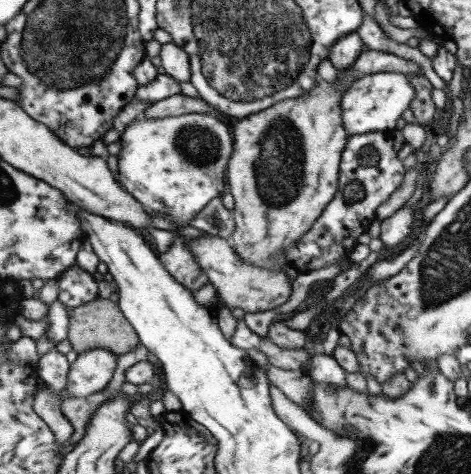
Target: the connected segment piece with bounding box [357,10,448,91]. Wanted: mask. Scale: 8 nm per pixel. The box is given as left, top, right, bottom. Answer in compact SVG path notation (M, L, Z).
M364 10L362 13L364 13L364 20L362 20L357 33L364 45L371 50L388 51L398 57L403 57L420 64L422 74L430 80L432 87L442 91L448 82L445 82L434 72L431 59L425 56L419 47L410 48L405 43L399 43L396 40L388 38L387 35L383 34L383 30L374 17L368 16Z

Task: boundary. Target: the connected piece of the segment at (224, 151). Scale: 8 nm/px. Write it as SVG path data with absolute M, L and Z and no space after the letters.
M197 113L135 119L121 133L119 142L119 182L153 214L171 220L177 232L222 193L226 164L234 149L226 124L212 115Z

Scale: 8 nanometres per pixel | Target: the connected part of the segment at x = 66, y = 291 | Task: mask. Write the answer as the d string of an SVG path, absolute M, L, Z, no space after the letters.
M74 264L62 271L58 276L58 297L66 310L74 310L78 306L98 299L97 281L93 274Z

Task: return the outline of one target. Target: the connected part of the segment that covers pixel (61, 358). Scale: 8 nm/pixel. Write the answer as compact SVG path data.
M52 349L39 357L36 364L36 372L40 381L46 385L53 394L63 396L62 390L67 386L67 376L71 363L66 359L66 355Z

